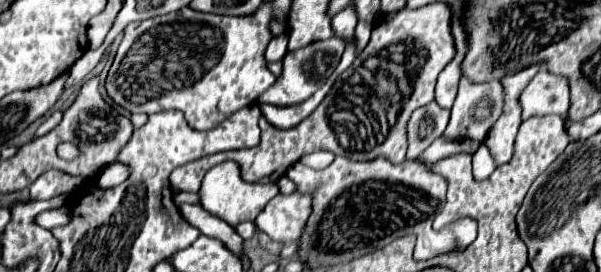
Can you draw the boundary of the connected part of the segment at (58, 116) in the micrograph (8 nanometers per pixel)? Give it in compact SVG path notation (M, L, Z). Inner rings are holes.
M55 111L51 116L49 116L37 129L36 136L43 136L47 134L55 125L58 125L61 122L63 117L62 111Z

